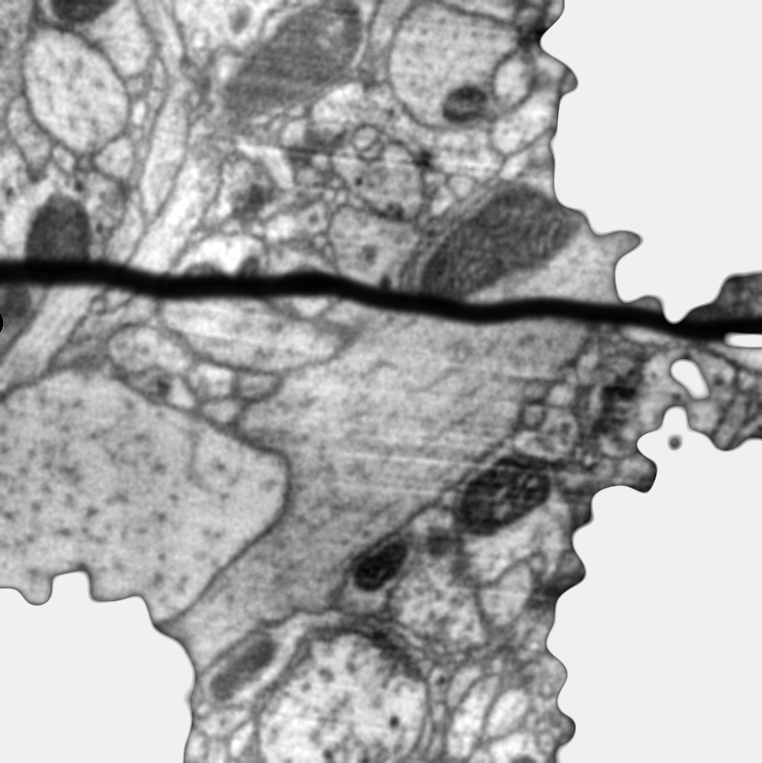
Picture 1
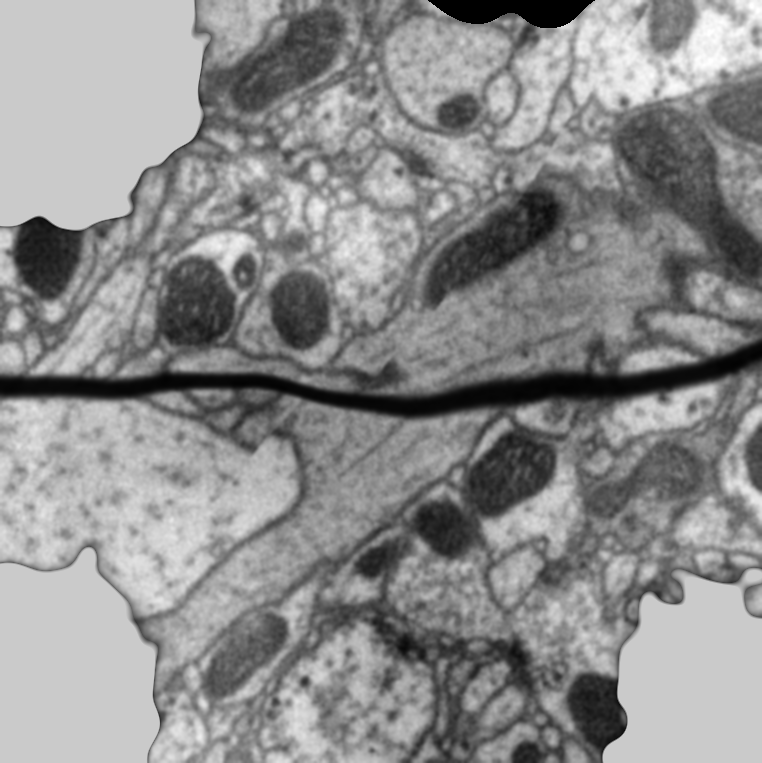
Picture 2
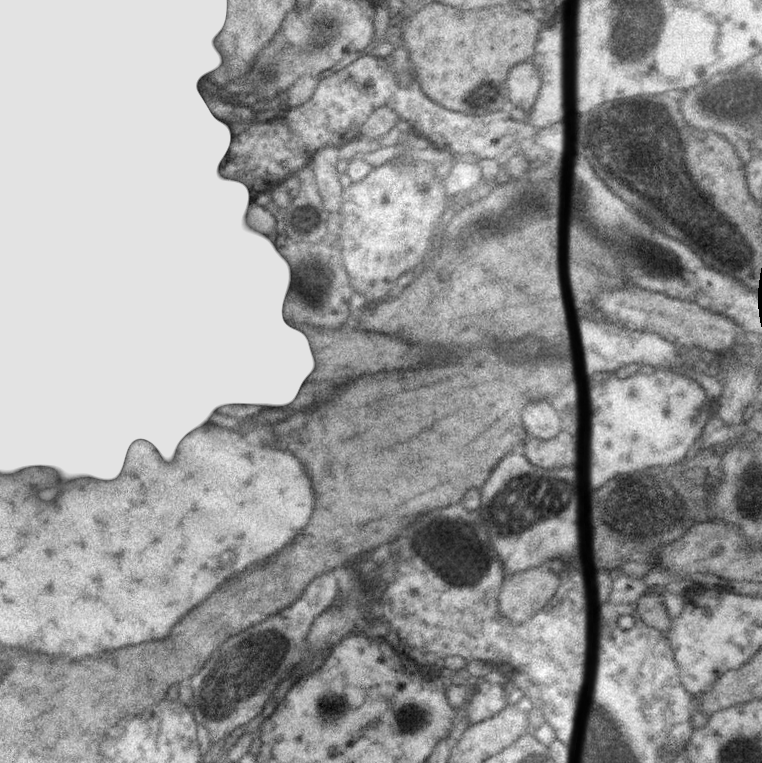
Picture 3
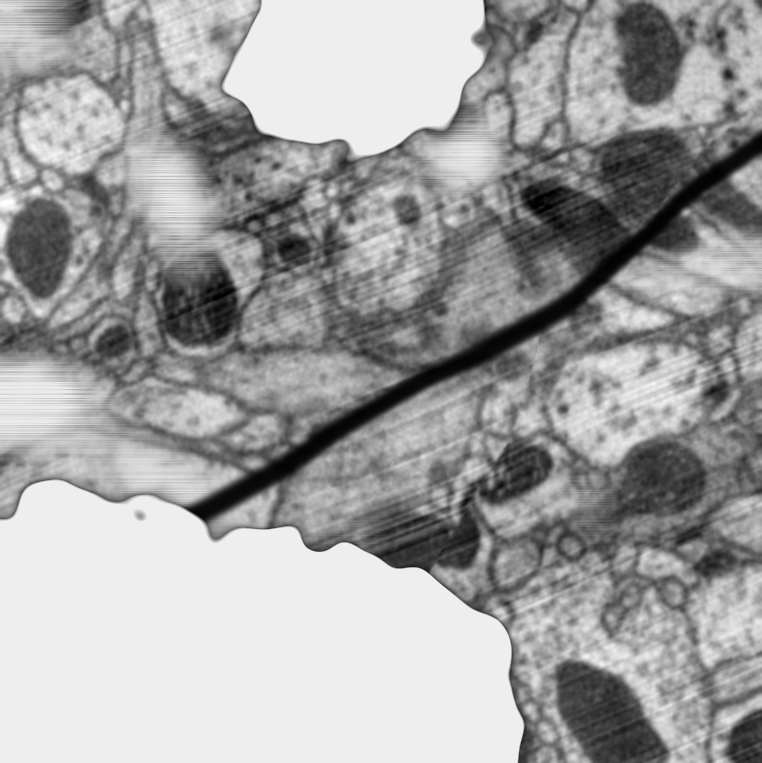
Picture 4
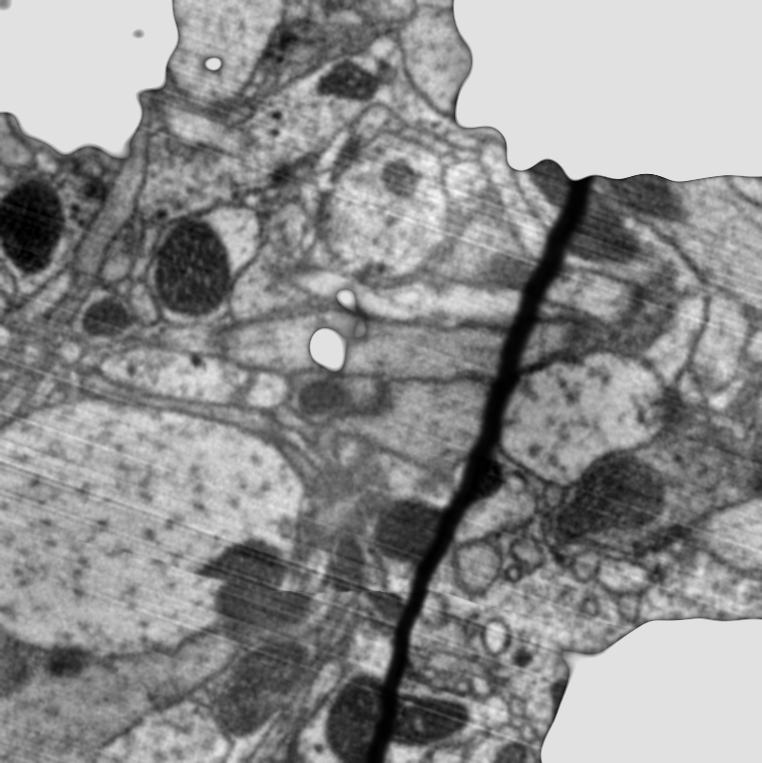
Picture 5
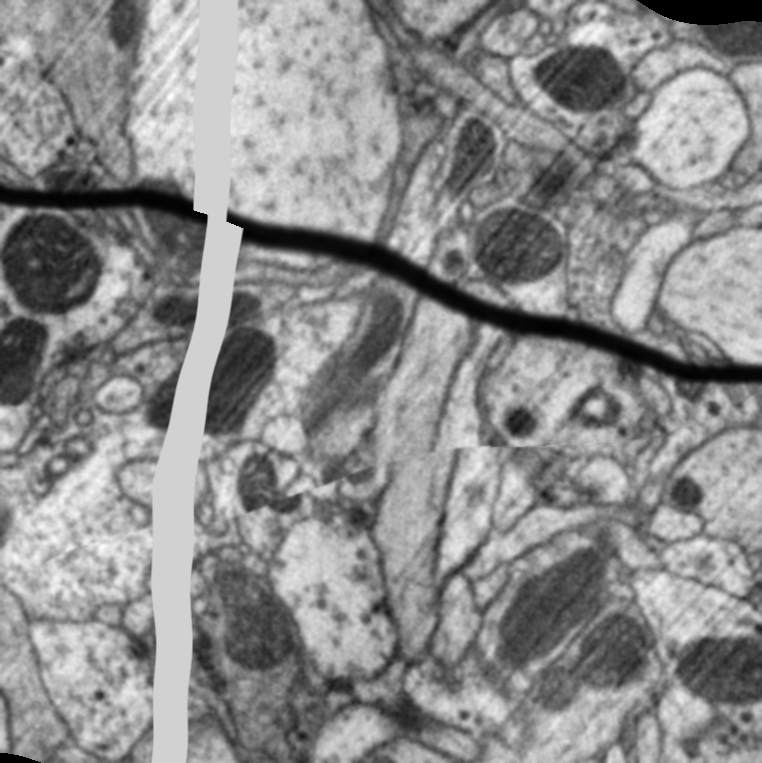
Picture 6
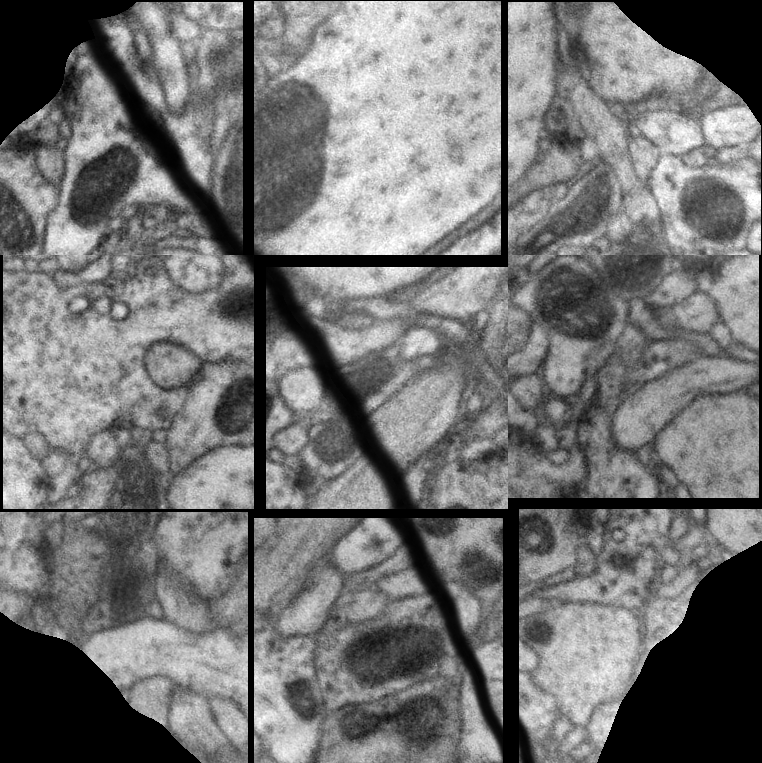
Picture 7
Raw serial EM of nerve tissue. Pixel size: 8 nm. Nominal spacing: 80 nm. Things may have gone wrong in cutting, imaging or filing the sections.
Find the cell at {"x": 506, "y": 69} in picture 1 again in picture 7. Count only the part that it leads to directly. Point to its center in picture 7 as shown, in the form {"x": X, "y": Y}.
{"x": 490, "y": 660}

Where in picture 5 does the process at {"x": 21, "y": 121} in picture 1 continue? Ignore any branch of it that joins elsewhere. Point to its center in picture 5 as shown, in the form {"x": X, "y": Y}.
{"x": 16, "y": 154}

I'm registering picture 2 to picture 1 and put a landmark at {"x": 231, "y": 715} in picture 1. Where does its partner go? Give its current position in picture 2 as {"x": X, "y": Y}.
{"x": 238, "y": 701}

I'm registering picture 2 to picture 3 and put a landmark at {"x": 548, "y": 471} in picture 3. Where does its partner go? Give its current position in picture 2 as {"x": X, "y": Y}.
{"x": 531, "y": 430}

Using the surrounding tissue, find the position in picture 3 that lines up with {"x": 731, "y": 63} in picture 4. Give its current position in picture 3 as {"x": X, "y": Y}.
{"x": 711, "y": 30}

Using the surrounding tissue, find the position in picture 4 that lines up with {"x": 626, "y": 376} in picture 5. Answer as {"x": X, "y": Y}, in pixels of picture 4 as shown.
{"x": 669, "y": 361}

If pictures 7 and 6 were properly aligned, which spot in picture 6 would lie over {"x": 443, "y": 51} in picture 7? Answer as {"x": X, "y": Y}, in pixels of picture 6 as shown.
{"x": 277, "y": 75}

